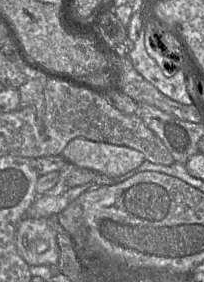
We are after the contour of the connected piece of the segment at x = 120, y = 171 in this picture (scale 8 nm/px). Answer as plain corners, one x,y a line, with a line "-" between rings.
85,138
69,141
61,155
67,162
109,177
124,175
145,161
144,154
138,150

